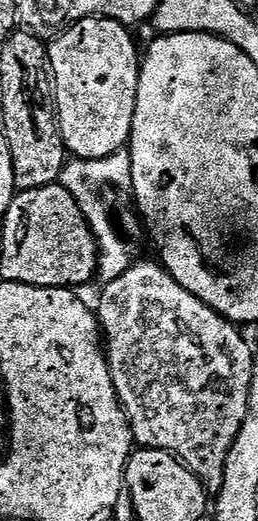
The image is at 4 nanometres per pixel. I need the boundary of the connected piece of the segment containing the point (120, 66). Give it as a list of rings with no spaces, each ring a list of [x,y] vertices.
[[[80,20],[56,38],[61,40],[53,39],[53,44],[47,45],[46,60],[52,63],[52,72],[56,75],[54,116],[60,126],[64,147],[73,157],[82,160],[102,159],[129,143],[132,135],[132,112],[136,109],[134,85],[138,79],[138,52],[136,56],[136,48],[132,45],[132,36],[128,32],[131,31],[116,20]]]

